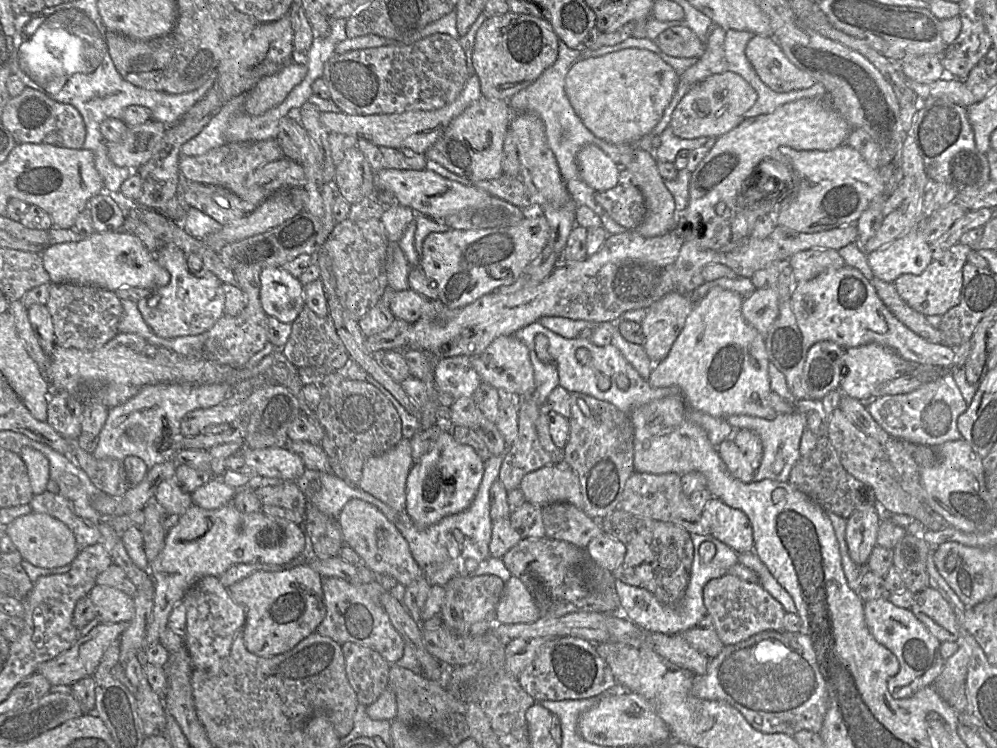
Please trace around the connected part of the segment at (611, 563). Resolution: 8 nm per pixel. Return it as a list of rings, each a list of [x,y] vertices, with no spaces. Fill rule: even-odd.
[[[602,533],[589,542],[586,552],[598,567],[613,573],[623,562],[626,547],[618,539]]]

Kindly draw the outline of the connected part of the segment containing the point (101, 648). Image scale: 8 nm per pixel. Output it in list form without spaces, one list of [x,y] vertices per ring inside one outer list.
[[[98,623],[87,634],[81,635],[77,641],[56,658],[42,663],[36,672],[42,674],[53,687],[70,687],[76,681],[93,677],[105,651],[117,642],[126,627],[125,623]]]

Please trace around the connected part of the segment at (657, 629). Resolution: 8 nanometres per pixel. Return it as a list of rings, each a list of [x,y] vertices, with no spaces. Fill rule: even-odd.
[[[690,533],[690,535],[694,545],[694,558],[691,575],[685,595],[677,605],[669,606],[663,604],[648,590],[631,586],[615,579],[615,588],[620,599],[621,615],[646,632],[675,635],[682,634],[695,627],[707,614],[703,598],[705,585],[712,579],[726,575],[732,566],[739,563],[739,554],[710,534],[699,535]],[[704,542],[711,542],[716,547],[716,554],[709,563],[704,563],[700,554],[700,546]]]

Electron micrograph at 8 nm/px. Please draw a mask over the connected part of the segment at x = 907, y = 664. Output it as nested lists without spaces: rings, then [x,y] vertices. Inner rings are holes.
[[[888,599],[869,600],[864,602],[864,617],[872,636],[889,649],[899,661],[898,673],[887,683],[888,690],[894,698],[910,697],[934,683],[943,670],[945,662],[940,654],[941,642],[910,609],[897,607]]]

